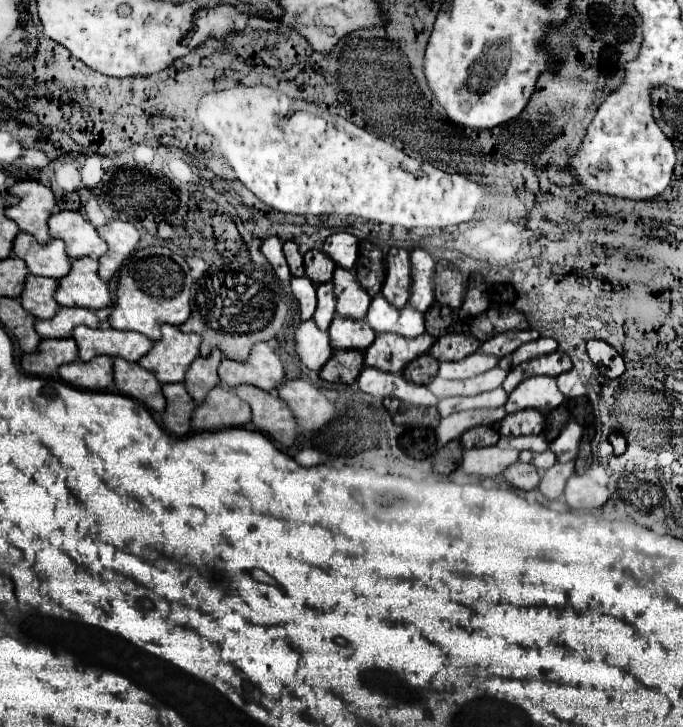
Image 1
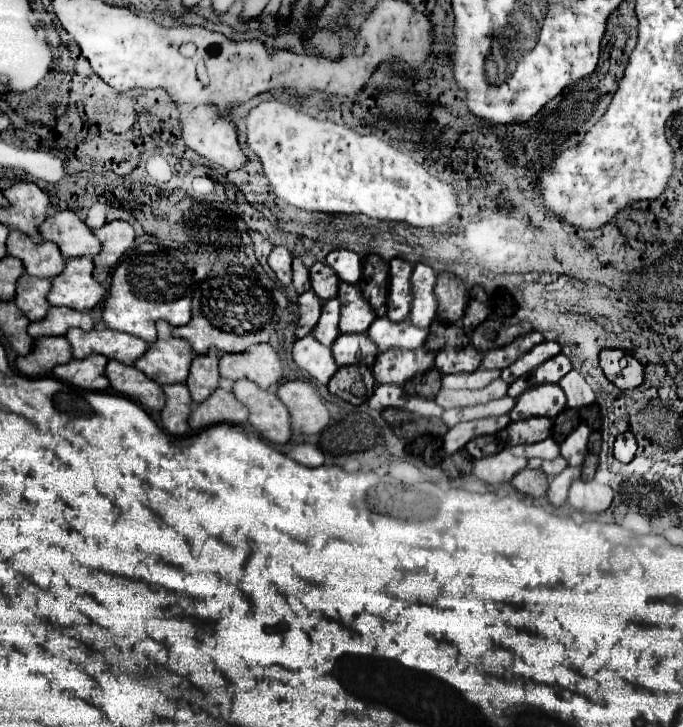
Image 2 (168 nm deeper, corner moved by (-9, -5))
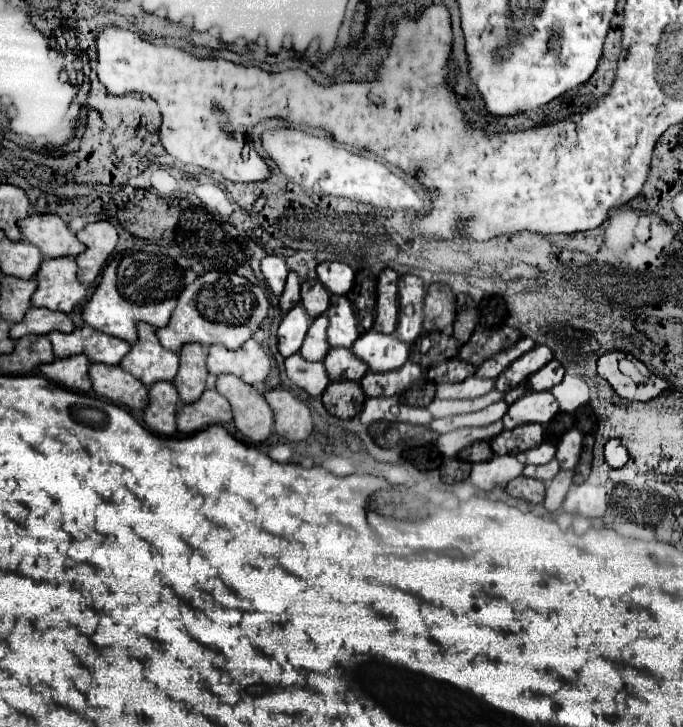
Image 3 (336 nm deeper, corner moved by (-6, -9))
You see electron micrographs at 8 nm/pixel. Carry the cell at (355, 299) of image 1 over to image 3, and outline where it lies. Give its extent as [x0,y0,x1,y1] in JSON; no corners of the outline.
[326,296,358,348]

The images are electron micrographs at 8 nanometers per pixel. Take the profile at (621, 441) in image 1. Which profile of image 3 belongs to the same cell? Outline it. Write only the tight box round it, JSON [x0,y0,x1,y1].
[604,440,628,468]

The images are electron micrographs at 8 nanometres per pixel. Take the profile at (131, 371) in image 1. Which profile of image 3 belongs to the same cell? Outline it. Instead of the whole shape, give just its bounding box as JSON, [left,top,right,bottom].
[88,364,148,410]

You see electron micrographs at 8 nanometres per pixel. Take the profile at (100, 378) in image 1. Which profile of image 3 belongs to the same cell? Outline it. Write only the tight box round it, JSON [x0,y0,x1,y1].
[38,354,92,392]

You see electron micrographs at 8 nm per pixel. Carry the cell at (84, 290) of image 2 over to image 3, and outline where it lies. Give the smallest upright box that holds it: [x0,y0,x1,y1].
[30,256,86,313]

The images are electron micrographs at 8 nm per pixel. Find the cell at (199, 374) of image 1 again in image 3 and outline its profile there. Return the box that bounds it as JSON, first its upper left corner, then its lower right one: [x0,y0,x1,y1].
[172,344,206,402]

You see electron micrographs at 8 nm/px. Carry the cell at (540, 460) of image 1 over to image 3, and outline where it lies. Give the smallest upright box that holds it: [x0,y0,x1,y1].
[534,460,560,482]

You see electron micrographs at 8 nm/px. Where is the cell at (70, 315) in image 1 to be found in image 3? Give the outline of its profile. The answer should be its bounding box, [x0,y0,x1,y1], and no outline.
[10,308,74,340]

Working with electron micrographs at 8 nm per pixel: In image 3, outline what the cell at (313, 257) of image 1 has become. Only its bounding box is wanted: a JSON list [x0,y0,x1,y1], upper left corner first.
[300,280,330,318]

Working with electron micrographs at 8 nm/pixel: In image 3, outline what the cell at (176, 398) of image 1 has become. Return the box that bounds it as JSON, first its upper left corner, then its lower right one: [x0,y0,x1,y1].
[144,382,180,436]

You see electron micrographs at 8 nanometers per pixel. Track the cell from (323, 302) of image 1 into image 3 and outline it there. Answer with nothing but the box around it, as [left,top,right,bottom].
[300,314,330,362]

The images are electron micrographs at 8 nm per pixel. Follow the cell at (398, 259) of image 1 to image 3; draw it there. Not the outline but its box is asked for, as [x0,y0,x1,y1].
[374,268,398,334]

